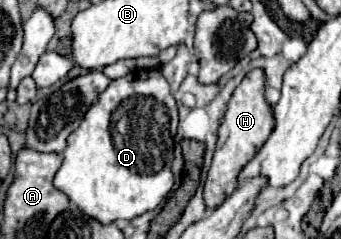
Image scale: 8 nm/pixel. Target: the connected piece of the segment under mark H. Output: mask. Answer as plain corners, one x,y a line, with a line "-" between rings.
253,68
241,80
241,84
235,88
231,100
227,102
225,116
221,118
221,124
219,124
217,148
215,148
213,162
209,166
205,188
203,188
207,208
211,208
211,210
217,208
229,194
235,192
237,174
255,156
255,152
263,146
263,142
269,138
273,126
275,126
273,110
271,110
269,102
265,100
265,74
261,68

